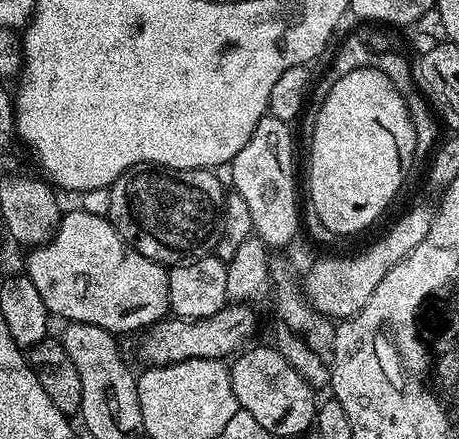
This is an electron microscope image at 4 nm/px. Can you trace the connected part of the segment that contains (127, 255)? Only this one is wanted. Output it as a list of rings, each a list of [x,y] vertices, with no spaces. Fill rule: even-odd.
[[[79,208],[63,213],[58,229],[44,246],[35,246],[26,258],[24,273],[36,284],[36,292],[40,292],[40,300],[44,300],[47,311],[51,315],[66,318],[67,323],[83,322],[96,324],[115,335],[123,336],[129,330],[145,331],[167,317],[170,308],[170,275],[167,267],[160,262],[148,260],[140,252],[136,252],[120,237],[110,223],[109,217],[90,215]]]

